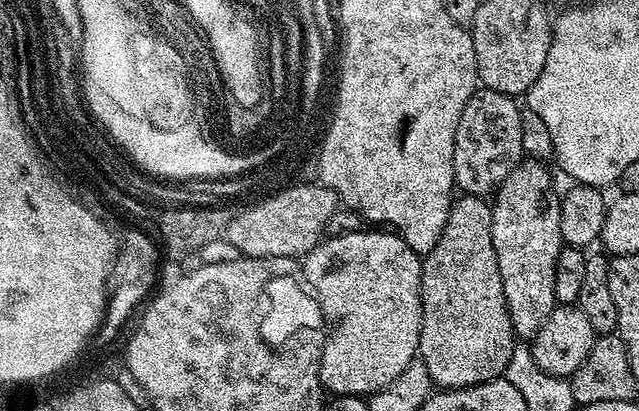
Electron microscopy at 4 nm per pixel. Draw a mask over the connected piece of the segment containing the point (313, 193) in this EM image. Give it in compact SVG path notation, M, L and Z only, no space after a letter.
M297 185L294 190L274 198L265 206L250 205L251 208L235 215L228 221L226 237L235 248L246 258L284 258L300 259L314 250L325 234L327 220L331 220L331 212L339 208L337 196L329 196L329 204L321 204L321 185Z

